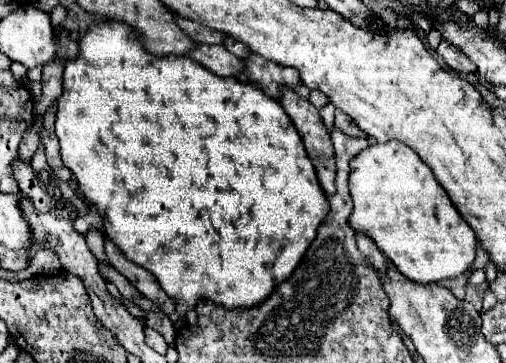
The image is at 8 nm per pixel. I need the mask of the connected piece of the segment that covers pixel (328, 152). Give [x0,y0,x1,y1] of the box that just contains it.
[282,88,336,196]

